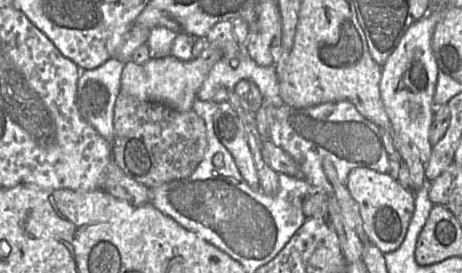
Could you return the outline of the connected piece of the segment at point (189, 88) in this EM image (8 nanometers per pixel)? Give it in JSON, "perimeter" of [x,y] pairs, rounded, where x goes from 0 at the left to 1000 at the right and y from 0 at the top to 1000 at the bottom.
{"perimeter":[[[450,165],[431,209],[394,223],[377,205],[325,212],[307,238],[275,223],[262,271],[262,330],[307,370],[361,385],[385,407],[418,403],[426,337],[450,275],[450,264],[481,212],[481,187]]]}

